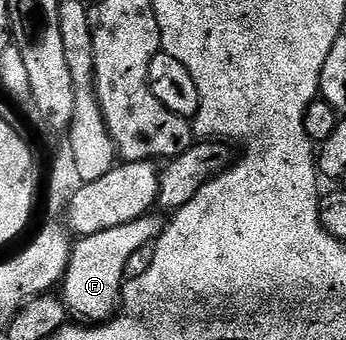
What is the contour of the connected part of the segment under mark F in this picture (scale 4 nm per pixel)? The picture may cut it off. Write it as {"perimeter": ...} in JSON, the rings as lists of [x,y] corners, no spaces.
{"perimeter":[[[145,215],[134,219],[130,223],[122,223],[122,227],[110,227],[106,231],[98,231],[98,235],[79,238],[73,244],[72,254],[68,260],[68,269],[64,272],[62,282],[62,300],[67,312],[72,313],[77,322],[80,323],[103,323],[113,316],[114,310],[122,300],[122,286],[126,280],[124,275],[124,264],[140,247],[152,245],[156,238],[164,232],[166,224],[165,218],[156,217],[157,215]]]}

